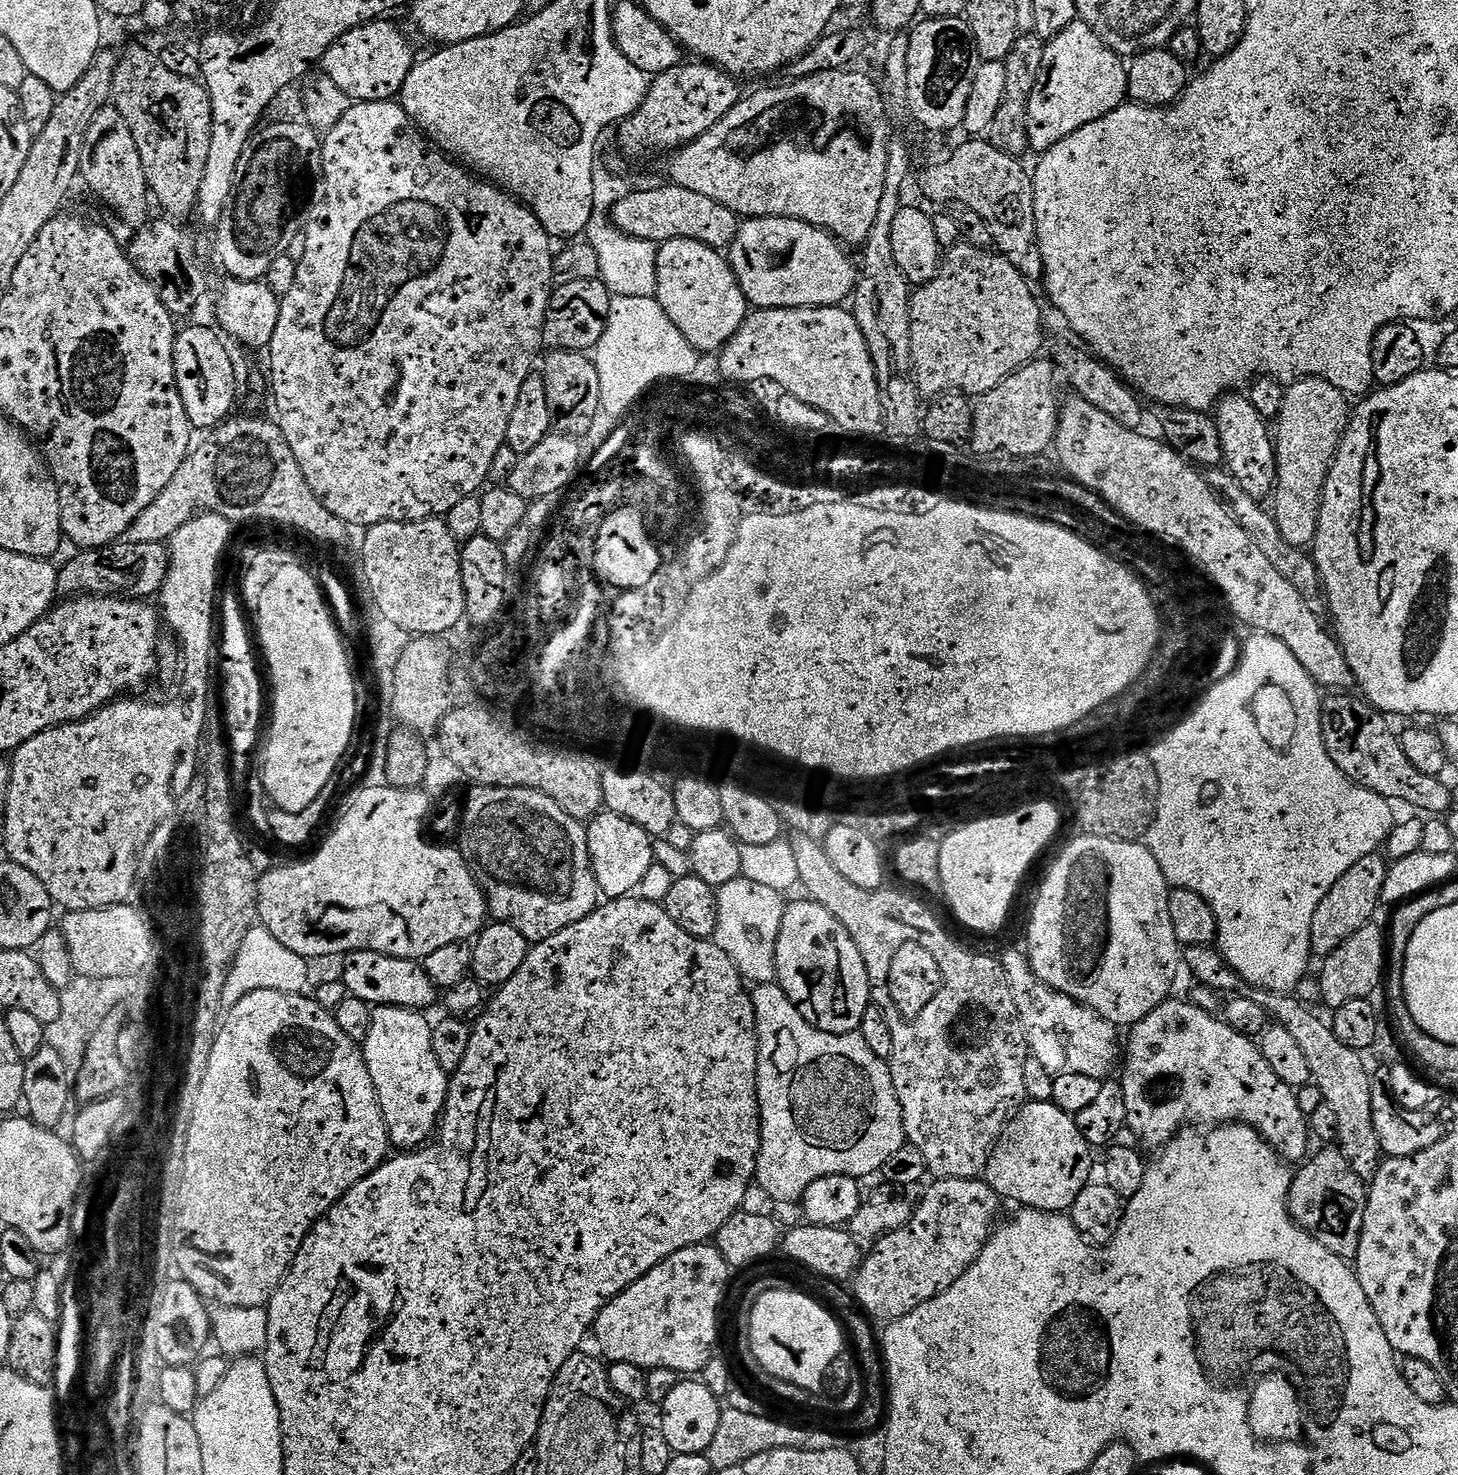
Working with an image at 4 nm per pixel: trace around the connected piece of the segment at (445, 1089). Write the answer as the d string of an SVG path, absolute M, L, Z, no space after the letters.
M373 1007L370 1019L363 1033L362 1058L366 1062L366 1070L370 1074L370 1082L376 1091L376 1104L384 1119L389 1141L397 1144L397 1149L414 1150L429 1139L437 1131L438 1121L446 1106L450 1090L449 1073L445 1071L432 1050L433 1025L428 1024L425 1013L411 1008Z

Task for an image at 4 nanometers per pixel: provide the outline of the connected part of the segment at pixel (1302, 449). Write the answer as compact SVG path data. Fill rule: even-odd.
M1300 378L1295 381L1294 387L1300 392L1320 392L1321 400L1317 404L1284 402L1279 405L1275 417L1276 428L1274 424L1276 483L1270 500L1270 512L1275 517L1276 528L1281 532L1282 538L1293 547L1303 549L1306 544L1313 543L1320 485L1328 468L1330 470L1330 461L1337 453L1337 444L1350 412L1344 406L1345 393L1337 390L1328 380Z

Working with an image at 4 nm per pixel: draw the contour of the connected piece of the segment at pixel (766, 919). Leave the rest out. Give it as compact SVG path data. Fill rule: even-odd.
M737 878L718 888L714 943L728 955L745 981L766 984L773 979L774 964L769 949L768 952L764 949L764 931L771 929L777 919L781 907L779 898L776 890L745 878Z

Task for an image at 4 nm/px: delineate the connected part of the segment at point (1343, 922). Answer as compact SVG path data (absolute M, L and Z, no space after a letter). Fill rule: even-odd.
M1369 852L1356 862L1340 876L1334 883L1329 885L1328 892L1323 896L1322 902L1315 908L1314 916L1311 919L1311 942L1313 951L1320 956L1328 955L1336 949L1336 945L1341 941L1348 939L1353 933L1359 932L1371 920L1369 920L1379 905L1379 896L1381 888L1384 885L1385 874L1388 869L1378 852Z

